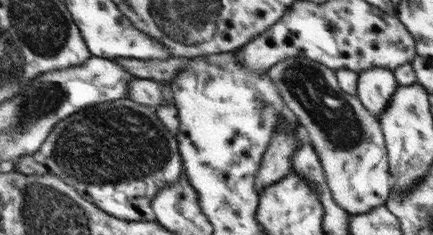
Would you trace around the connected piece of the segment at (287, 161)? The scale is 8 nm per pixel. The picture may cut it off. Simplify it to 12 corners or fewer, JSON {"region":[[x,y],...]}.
{"region":[[293,129],[274,131],[256,188],[292,172],[297,139]]}

